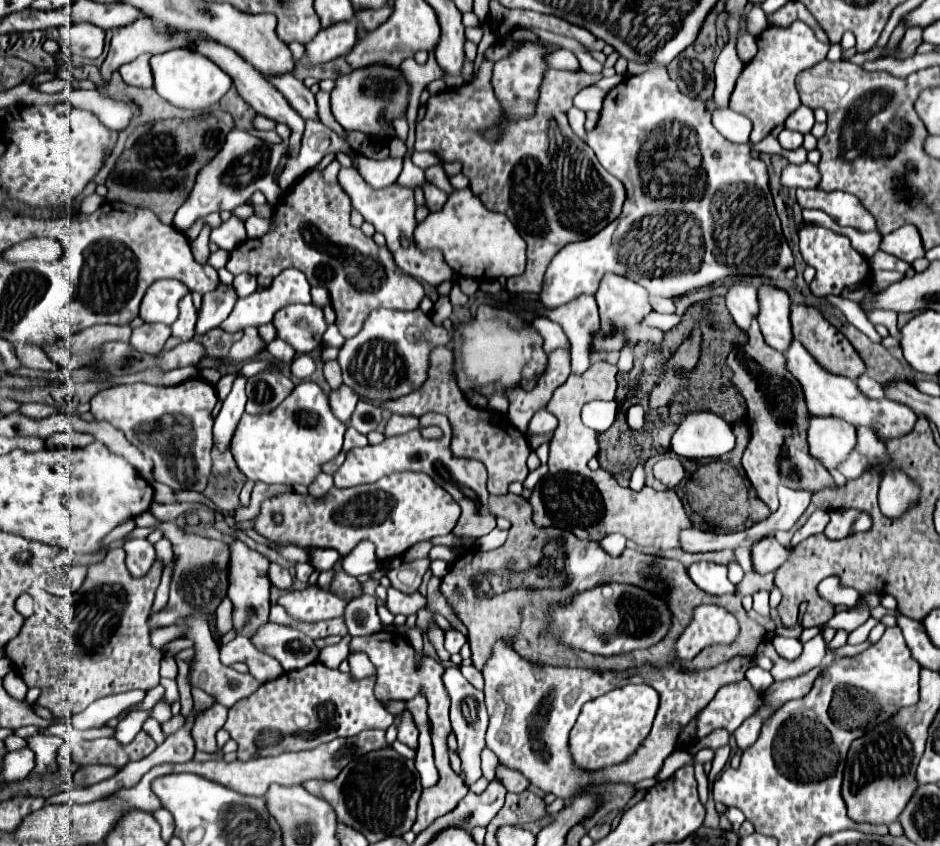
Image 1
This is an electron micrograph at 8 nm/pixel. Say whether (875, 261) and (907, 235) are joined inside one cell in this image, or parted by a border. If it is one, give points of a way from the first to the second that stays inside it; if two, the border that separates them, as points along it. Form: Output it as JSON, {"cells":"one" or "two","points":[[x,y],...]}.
{"cells":"two","points":[[880,249],[884,252],[887,252],[889,255],[895,256],[896,258],[903,260],[910,266]]}

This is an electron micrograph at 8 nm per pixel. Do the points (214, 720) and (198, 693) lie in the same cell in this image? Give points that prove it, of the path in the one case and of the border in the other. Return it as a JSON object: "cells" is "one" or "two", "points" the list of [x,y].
{"cells":"two","points":[[193,721],[195,715],[197,715],[199,711],[212,707],[215,703],[217,703]]}

